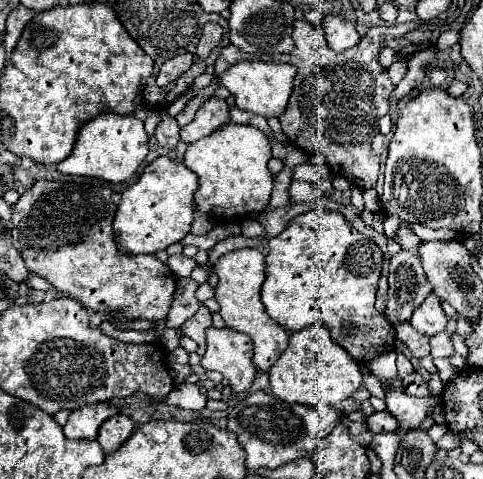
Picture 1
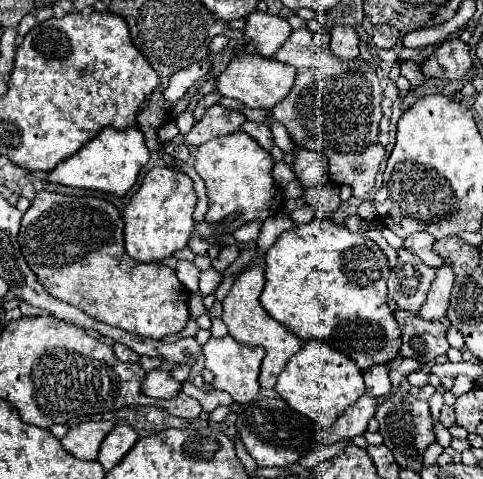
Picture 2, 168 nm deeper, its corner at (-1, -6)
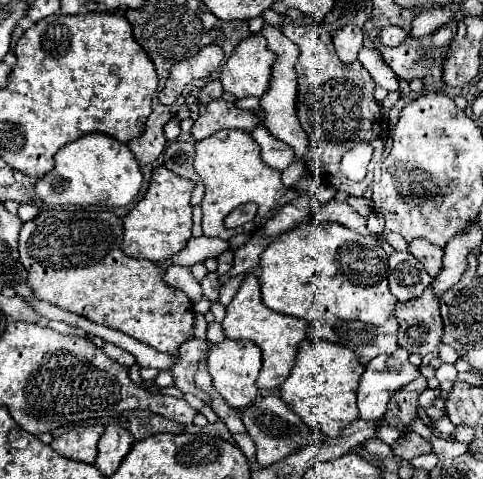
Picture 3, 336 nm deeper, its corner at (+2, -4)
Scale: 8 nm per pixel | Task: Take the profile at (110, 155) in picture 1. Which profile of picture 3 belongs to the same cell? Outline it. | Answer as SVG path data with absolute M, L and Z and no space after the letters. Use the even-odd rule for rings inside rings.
M92 133L64 145L54 155L54 169L44 177L36 179L36 195L50 207L54 205L114 205L122 207L134 199L142 185L142 173L136 155L130 151L126 143L118 143L118 139Z

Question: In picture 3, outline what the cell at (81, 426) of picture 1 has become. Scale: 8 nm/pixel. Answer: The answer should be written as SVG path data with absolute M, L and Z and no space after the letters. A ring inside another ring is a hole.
M92 425L92 427L78 427L72 429L60 437L56 437L50 447L60 453L62 457L82 461L82 463L94 463L96 457L96 443L104 433L104 425Z

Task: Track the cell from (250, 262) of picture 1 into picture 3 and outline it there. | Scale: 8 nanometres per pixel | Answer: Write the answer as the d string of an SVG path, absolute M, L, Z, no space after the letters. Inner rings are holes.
M246 275L238 293L226 307L226 319L222 321L224 333L228 339L248 339L262 349L262 369L258 375L258 389L276 389L288 377L294 363L300 341L308 335L308 323L302 319L280 315L270 311L260 299L260 283L256 275Z

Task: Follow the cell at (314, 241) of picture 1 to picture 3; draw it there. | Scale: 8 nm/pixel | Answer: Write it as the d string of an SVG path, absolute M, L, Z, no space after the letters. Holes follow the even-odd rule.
M300 223L282 237L276 237L260 255L260 287L262 301L268 309L292 317L300 317L310 323L308 339L324 339L352 349L362 365L368 365L382 353L394 353L398 349L398 319L396 297L388 289L386 279L386 251L378 241L368 235L346 229L340 223Z

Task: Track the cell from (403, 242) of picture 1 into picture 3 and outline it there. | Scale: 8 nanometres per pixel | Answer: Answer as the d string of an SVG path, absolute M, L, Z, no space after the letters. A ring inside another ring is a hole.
M414 239L408 243L408 251L424 265L424 269L436 277L442 269L442 249L426 239Z

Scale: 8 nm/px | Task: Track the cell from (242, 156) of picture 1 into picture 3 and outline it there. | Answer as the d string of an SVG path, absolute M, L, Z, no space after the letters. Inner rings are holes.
M222 129L202 141L196 143L196 159L194 159L194 169L196 173L202 177L204 187L206 187L206 195L202 199L202 211L204 211L204 219L202 219L202 233L206 237L218 237L228 241L238 233L252 233L262 219L270 219L278 213L278 209L282 205L286 205L288 201L292 201L296 197L294 189L286 189L280 181L280 171L268 167L262 159L260 159L260 149L258 143L250 137L250 133L246 131L234 131L234 129ZM262 179L270 179L272 183L260 185ZM258 181L258 185L256 185ZM254 201L258 203L258 215L254 221L242 225L240 229L226 229L222 227L224 217L238 205Z

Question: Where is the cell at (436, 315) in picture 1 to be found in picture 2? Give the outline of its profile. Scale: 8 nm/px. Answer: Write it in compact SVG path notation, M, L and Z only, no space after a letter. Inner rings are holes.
M445 263L443 267L437 269L437 277L435 277L435 281L431 285L431 291L427 295L427 301L421 307L421 311L419 311L419 315L423 319L435 321L435 319L445 317L447 307L449 307L449 295L451 295L453 283L455 283L453 267L449 263Z

